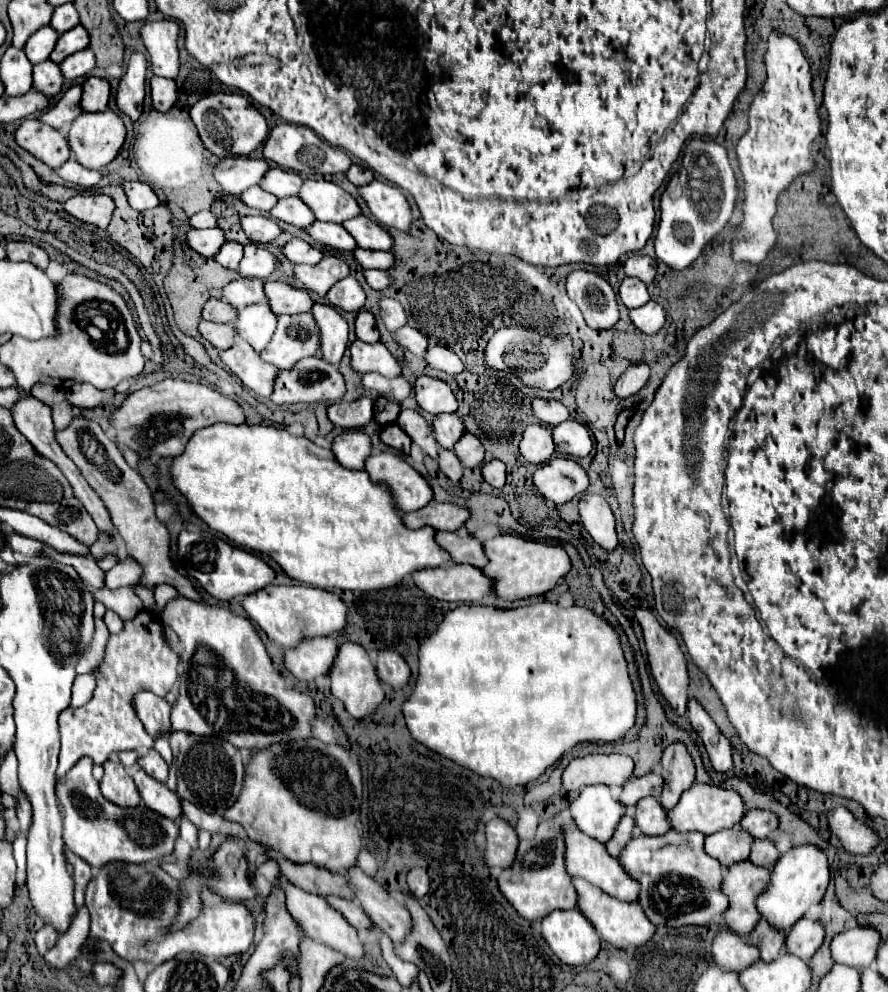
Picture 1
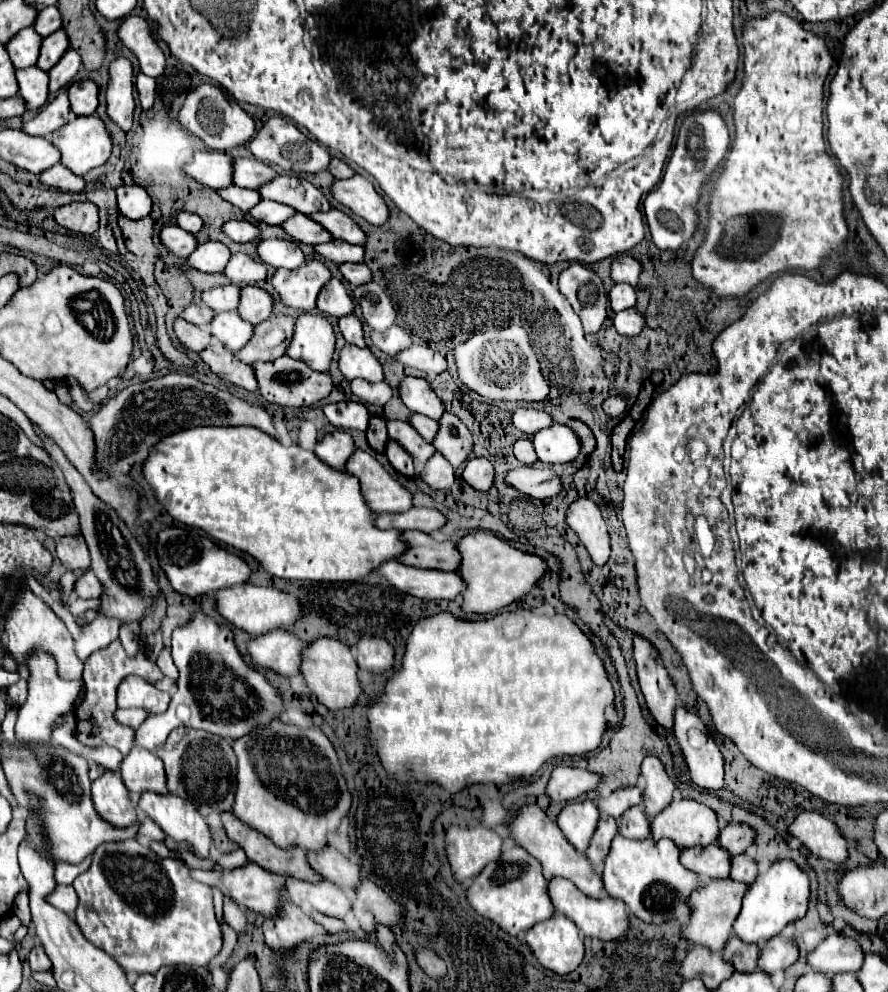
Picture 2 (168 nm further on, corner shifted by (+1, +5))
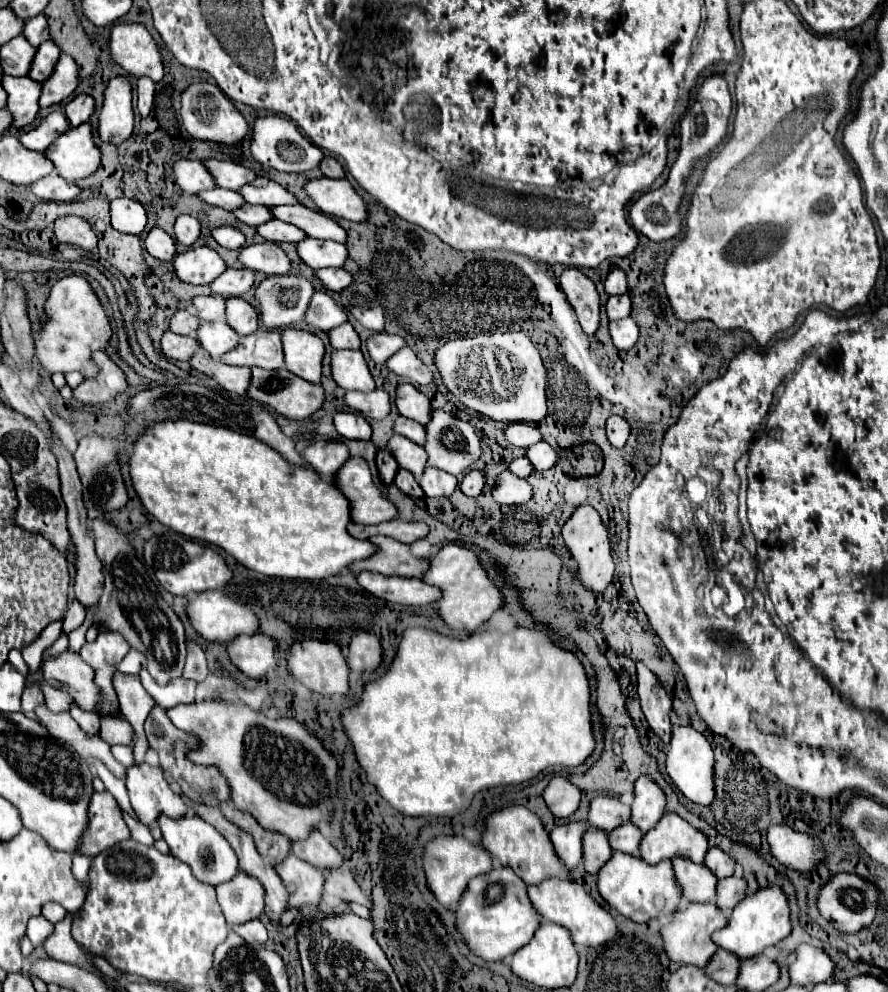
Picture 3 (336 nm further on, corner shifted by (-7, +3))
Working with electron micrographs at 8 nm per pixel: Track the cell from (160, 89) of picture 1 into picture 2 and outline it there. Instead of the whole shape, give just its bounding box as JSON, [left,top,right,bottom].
[136,73,156,109]

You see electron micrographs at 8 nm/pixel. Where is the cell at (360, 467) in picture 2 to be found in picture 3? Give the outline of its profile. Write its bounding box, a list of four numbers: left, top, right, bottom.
[334,459,396,525]

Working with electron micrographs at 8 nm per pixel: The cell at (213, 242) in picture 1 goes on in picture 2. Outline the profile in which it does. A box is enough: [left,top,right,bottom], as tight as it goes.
[160,225,198,257]

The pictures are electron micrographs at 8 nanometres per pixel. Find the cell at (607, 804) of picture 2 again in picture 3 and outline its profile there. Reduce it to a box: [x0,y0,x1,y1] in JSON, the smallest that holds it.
[588,797,628,833]

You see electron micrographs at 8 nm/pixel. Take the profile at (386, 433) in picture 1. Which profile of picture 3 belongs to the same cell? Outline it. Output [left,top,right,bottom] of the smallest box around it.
[394,469,424,499]

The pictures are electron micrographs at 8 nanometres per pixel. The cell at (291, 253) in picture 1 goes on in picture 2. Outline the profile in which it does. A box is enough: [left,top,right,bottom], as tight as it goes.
[258,239,306,269]

